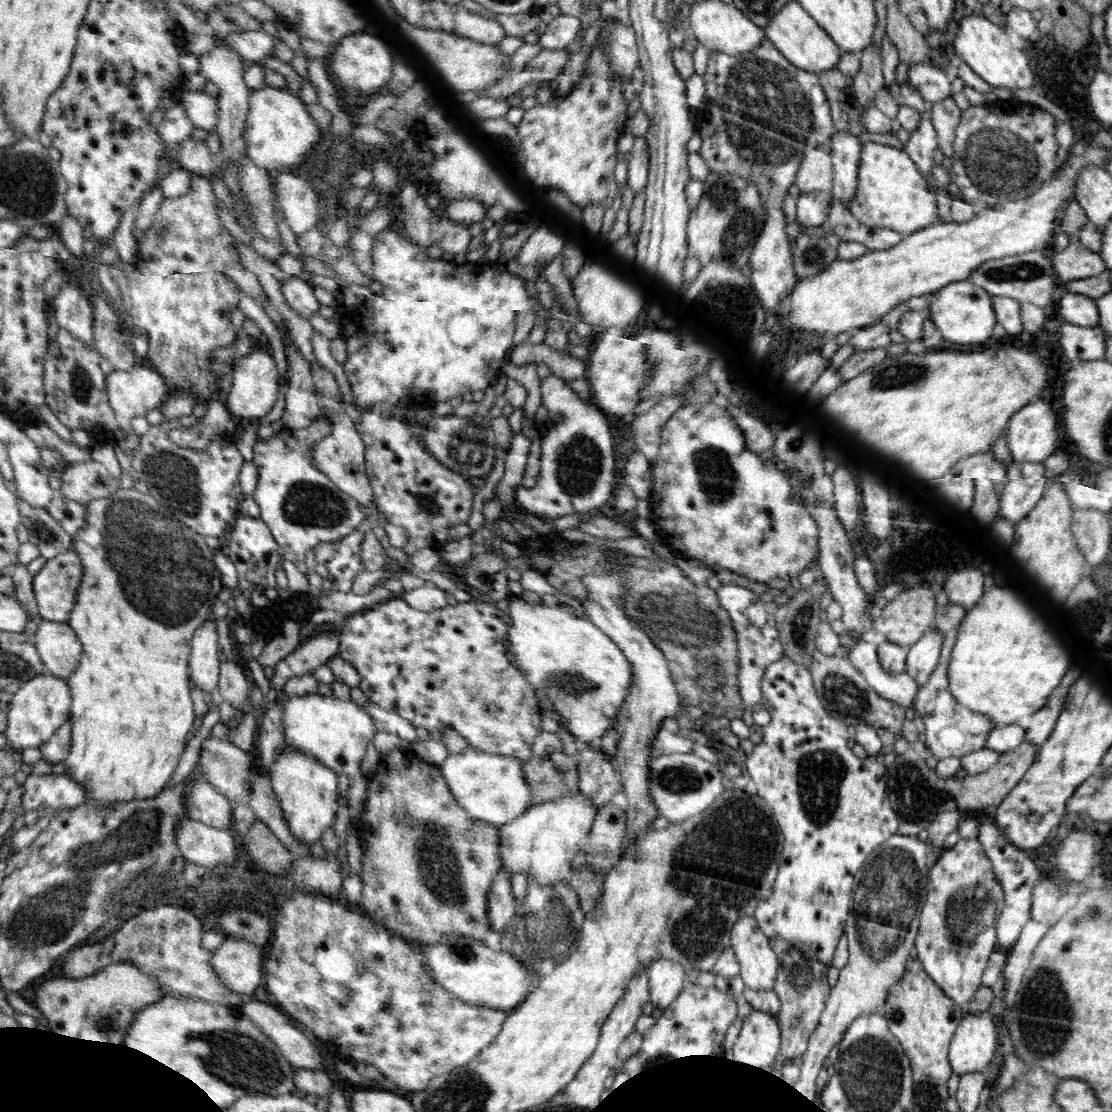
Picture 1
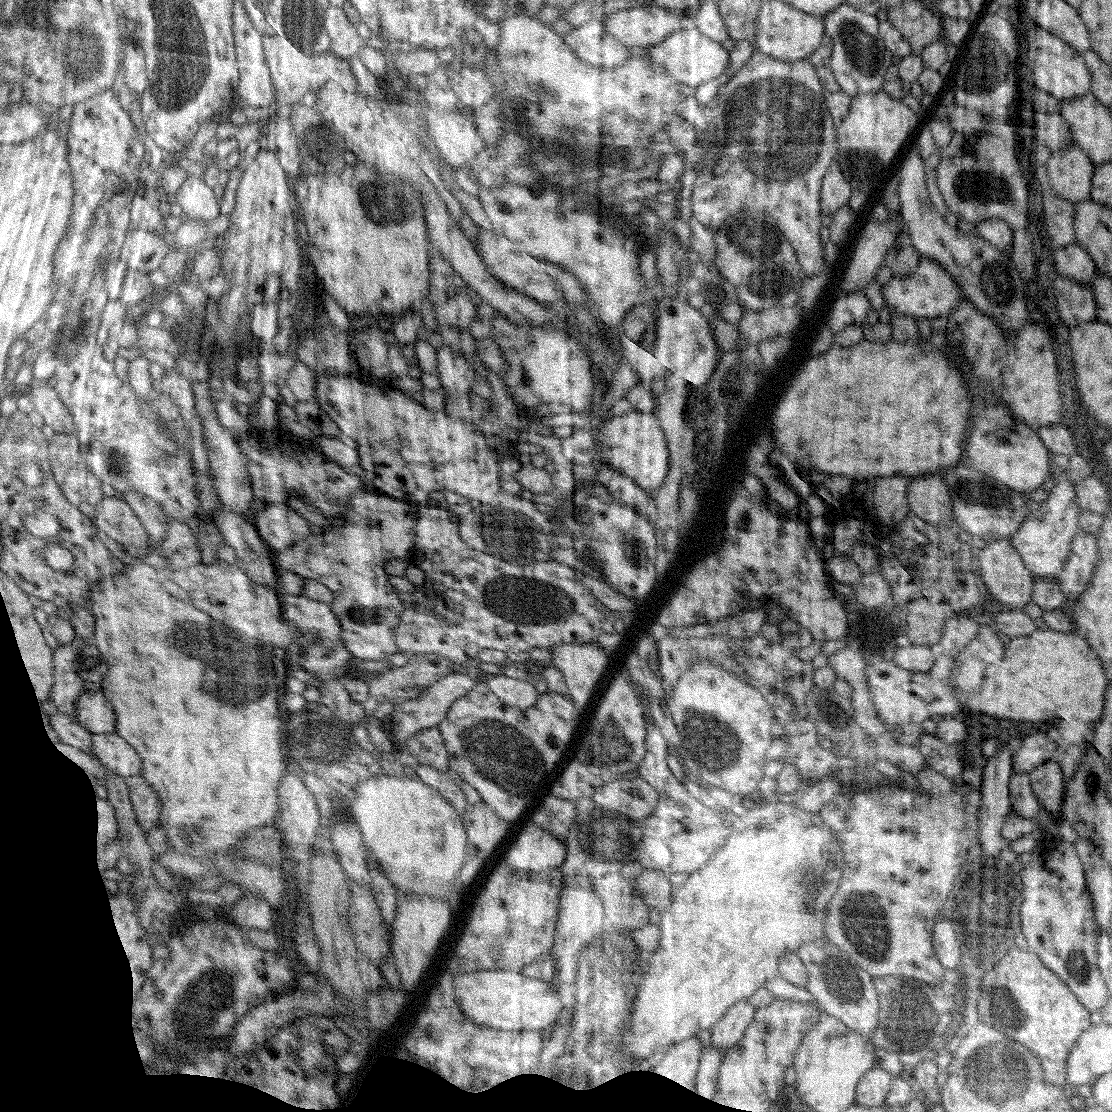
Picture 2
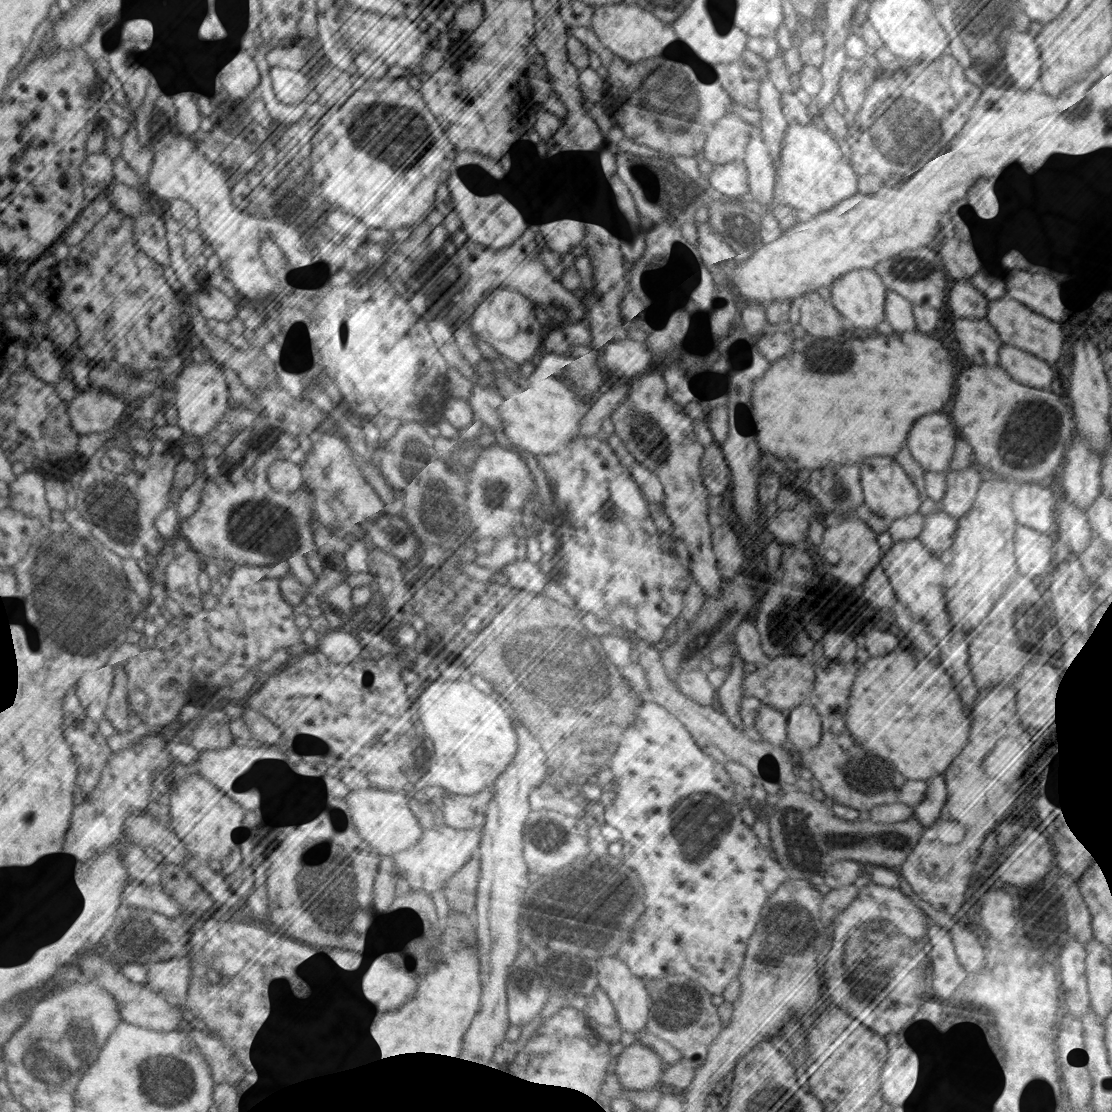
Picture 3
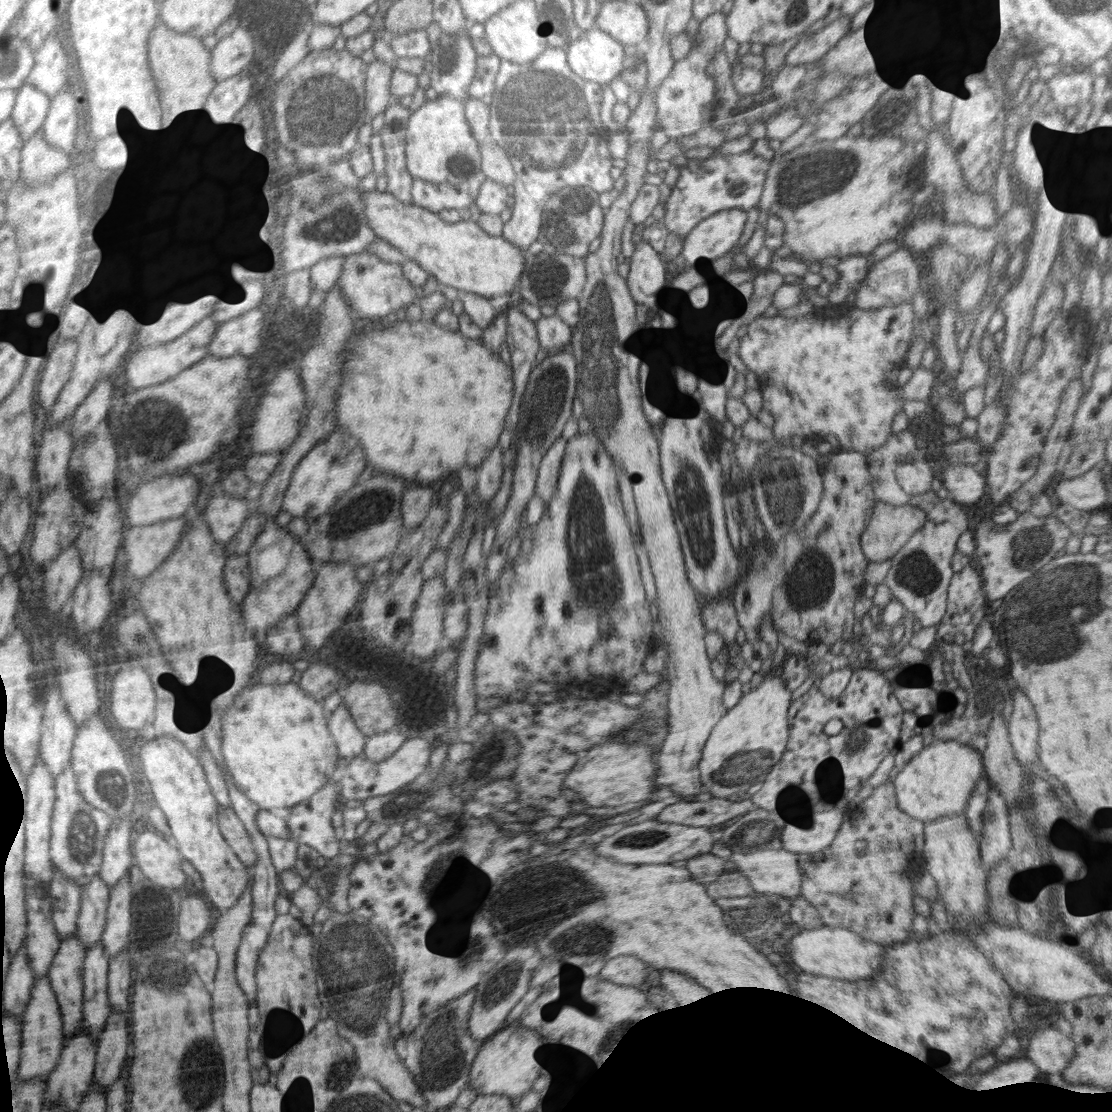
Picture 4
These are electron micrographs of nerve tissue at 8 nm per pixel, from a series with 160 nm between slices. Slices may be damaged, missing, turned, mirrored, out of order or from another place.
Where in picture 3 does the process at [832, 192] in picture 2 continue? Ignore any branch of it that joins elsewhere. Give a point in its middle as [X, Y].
[727, 142]

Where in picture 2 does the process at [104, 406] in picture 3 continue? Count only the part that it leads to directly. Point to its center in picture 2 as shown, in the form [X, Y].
[117, 522]

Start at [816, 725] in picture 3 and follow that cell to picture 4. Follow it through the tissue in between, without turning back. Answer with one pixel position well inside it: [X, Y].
[351, 744]

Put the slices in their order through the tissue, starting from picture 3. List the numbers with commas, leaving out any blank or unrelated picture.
3, 1, 4, 2

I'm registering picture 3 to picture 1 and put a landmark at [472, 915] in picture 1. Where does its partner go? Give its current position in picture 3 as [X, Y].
[350, 925]

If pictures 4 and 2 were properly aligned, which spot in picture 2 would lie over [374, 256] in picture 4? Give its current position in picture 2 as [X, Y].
[951, 239]

